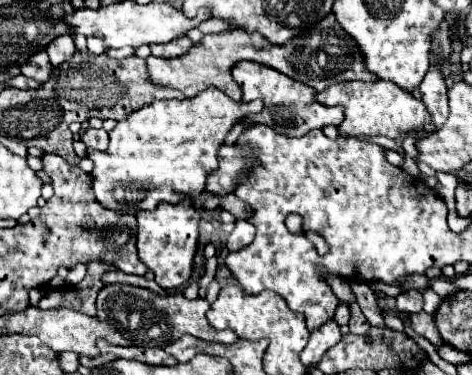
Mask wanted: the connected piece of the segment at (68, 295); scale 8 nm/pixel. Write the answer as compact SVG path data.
M89 263L87 275L79 285L67 285L63 291L55 291L39 301L41 309L57 309L67 307L85 315L95 315L95 297L97 291L103 287L101 273L109 271L111 267L105 267L105 263Z

